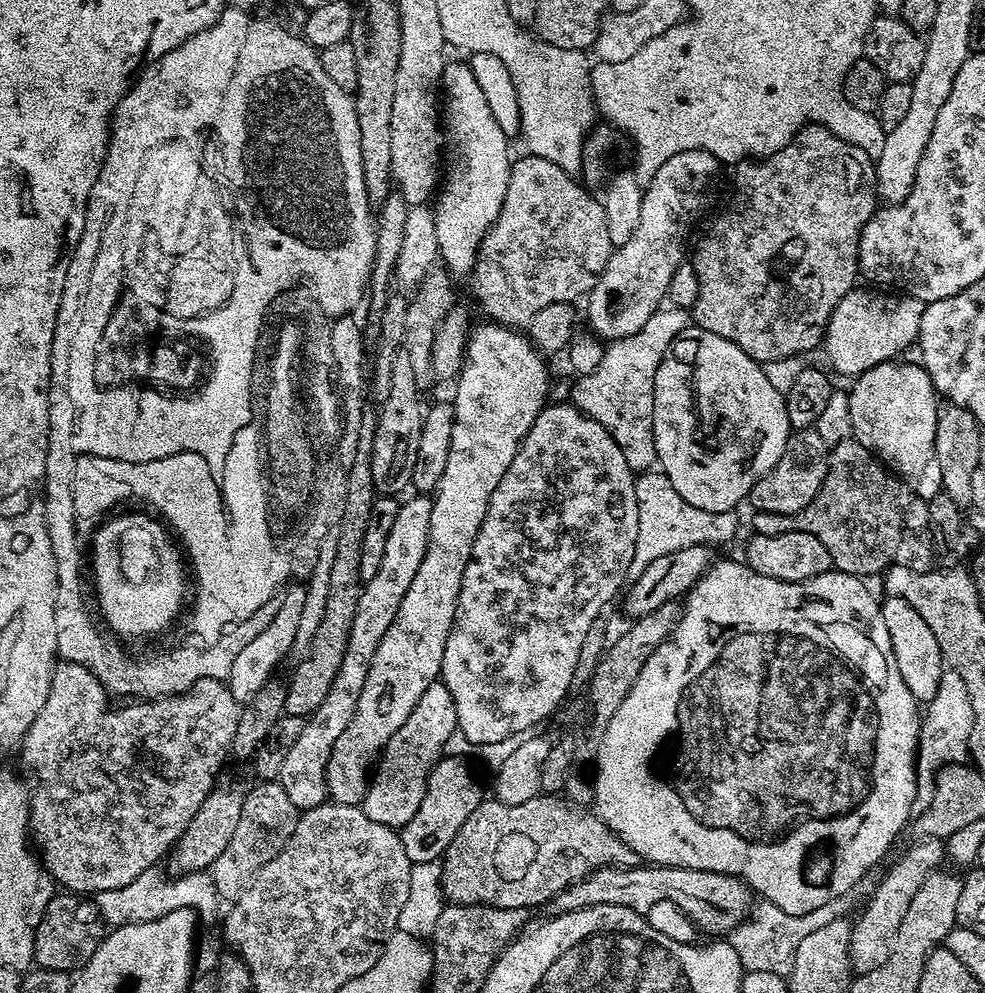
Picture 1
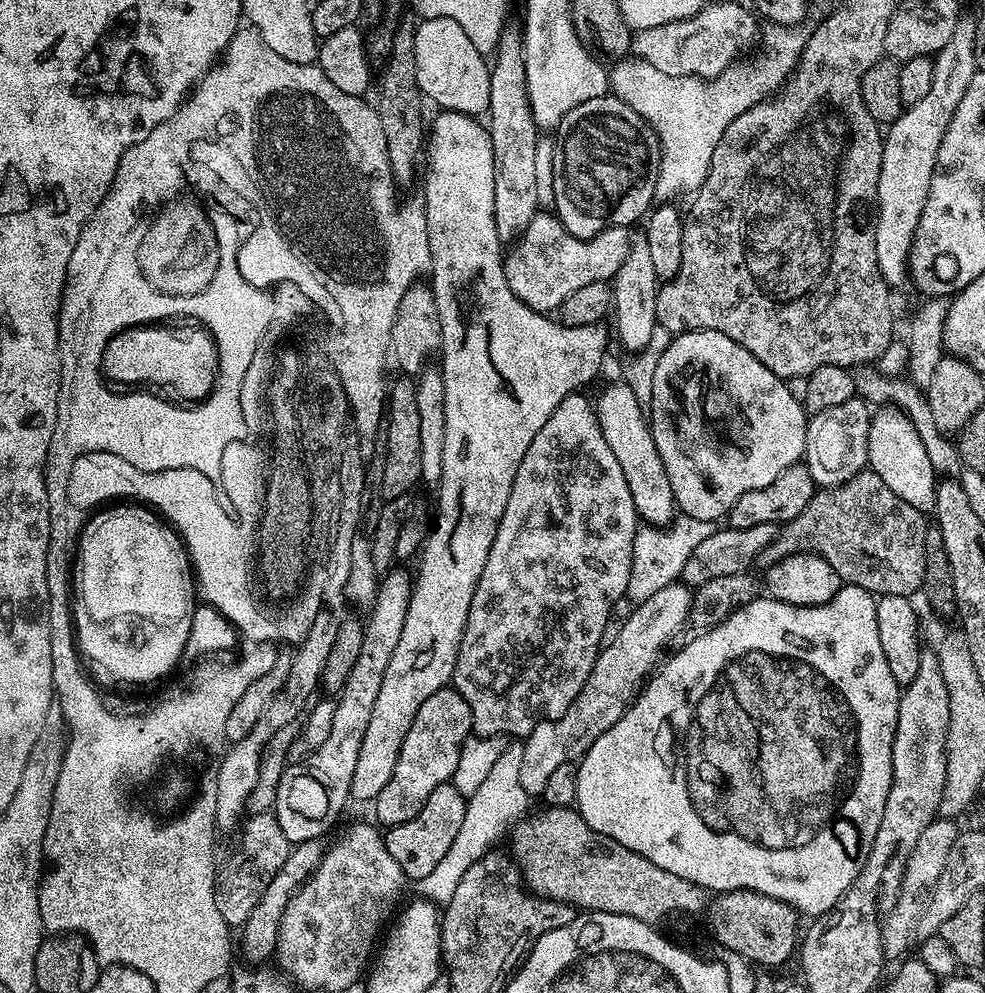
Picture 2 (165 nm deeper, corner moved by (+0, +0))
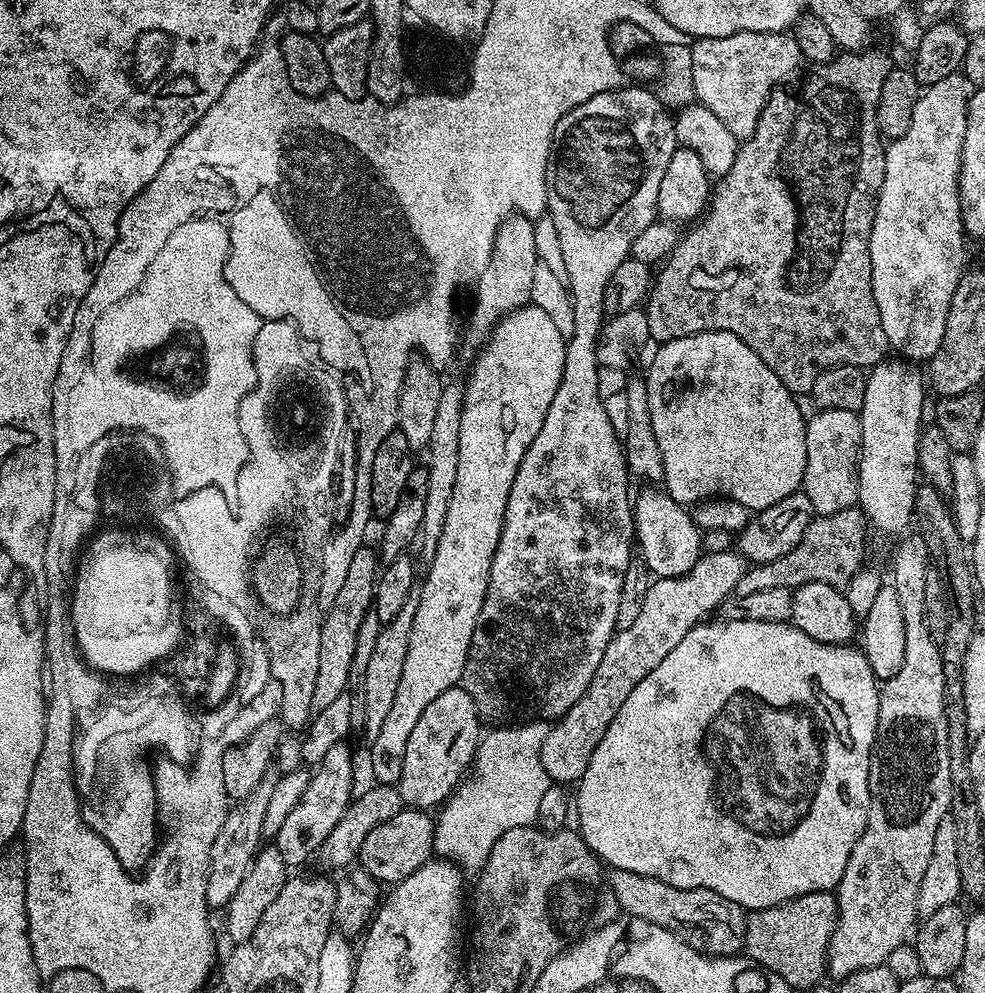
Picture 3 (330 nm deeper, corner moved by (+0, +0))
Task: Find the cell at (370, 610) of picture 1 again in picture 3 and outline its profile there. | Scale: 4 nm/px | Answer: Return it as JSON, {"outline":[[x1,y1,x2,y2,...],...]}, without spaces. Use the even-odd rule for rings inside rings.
{"outline":[[344,742,334,746,326,754,326,758,322,758,322,762,315,765,298,806,290,810,286,822,282,822,282,830,278,830,274,838,274,846,282,854,282,862,287,864,289,869,299,869,296,867,306,863,308,856,315,857,319,853,327,835,338,824,338,820,342,818,343,812,353,799,352,752,347,746]]}

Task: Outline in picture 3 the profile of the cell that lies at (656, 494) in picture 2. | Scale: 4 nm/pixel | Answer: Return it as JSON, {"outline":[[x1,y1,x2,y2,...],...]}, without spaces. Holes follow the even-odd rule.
{"outline":[[667,491,644,492,634,500,636,518,635,543,648,571,655,577,685,576,700,560,703,545,702,532,693,513,685,505,668,496]]}

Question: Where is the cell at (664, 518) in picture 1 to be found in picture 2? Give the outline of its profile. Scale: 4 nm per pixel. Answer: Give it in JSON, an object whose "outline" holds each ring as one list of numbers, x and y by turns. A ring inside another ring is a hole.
{"outline":[[683,514,677,515,667,527,639,527,634,540,630,579,625,592,628,602,633,605,646,602,656,591,662,590,663,586,675,583,694,548,703,539,710,538,715,529,715,523,711,520,690,518]]}

